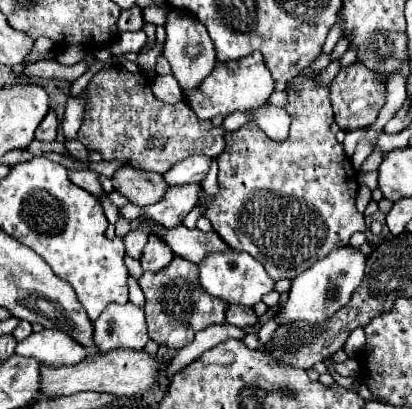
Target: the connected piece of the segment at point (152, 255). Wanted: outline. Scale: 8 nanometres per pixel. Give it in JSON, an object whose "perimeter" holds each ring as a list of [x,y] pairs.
{"perimeter":[[[150,234],[148,244],[144,246],[144,252],[142,252],[142,258],[140,258],[142,268],[158,272],[158,270],[166,268],[172,262],[172,258],[174,258],[174,254],[168,250],[168,246],[164,242],[160,242],[156,236]]]}

